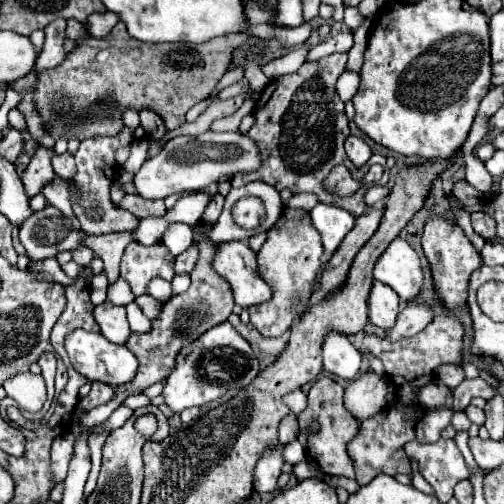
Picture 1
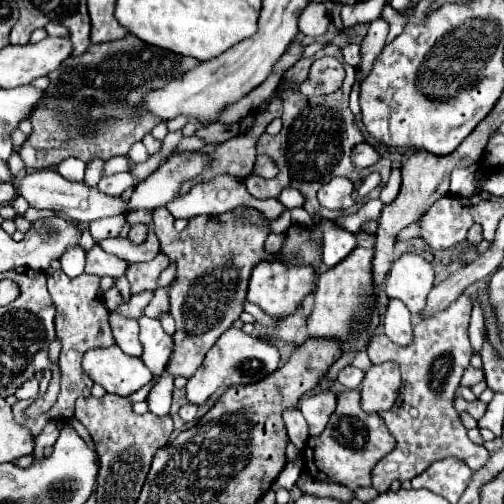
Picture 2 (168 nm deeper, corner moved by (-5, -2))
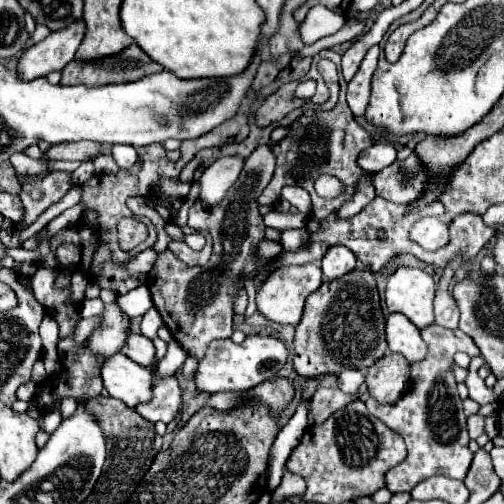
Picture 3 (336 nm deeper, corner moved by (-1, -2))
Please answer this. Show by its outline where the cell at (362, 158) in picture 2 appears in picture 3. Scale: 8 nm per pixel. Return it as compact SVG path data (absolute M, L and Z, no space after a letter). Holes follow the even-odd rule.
M375 142L371 144L367 150L363 150L357 158L357 164L365 170L365 172L377 172L385 166L389 166L395 160L397 150L389 144L389 142Z

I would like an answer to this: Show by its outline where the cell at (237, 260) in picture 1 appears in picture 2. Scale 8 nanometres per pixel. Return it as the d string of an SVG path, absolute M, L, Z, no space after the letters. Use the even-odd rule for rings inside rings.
M261 260L253 266L247 300L261 306L263 312L273 316L287 316L291 314L305 298L305 294L311 292L315 270L311 266L283 266L281 262L273 260Z

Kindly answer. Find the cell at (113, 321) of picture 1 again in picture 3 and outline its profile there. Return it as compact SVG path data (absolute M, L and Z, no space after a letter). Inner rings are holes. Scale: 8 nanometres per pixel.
M129 334L129 344L123 354L141 366L155 366L155 346L143 334Z

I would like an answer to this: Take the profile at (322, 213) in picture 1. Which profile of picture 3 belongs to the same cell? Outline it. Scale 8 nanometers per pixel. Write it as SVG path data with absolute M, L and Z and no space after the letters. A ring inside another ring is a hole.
M331 246L327 254L323 256L323 278L327 282L345 276L349 270L355 270L357 260L353 258L351 250L345 250L345 246Z

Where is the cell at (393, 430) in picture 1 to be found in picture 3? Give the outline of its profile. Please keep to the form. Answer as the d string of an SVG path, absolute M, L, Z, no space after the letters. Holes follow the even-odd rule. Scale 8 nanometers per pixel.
M433 324L421 330L429 354L423 362L411 364L411 390L399 398L395 404L375 404L373 398L367 398L367 408L373 416L383 420L391 430L401 434L407 444L407 458L401 466L395 466L387 474L387 488L391 494L409 492L419 482L443 474L453 480L463 480L471 466L471 450L469 450L469 434L467 434L467 418L463 414L463 404L457 394L457 382L453 378L451 366L453 356L457 350L479 350L471 338L457 330L443 330L441 326Z

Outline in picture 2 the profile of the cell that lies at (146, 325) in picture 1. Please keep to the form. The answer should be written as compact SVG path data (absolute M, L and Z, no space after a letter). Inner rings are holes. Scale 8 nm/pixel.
M149 316L139 318L139 340L143 344L141 360L153 372L151 384L155 384L161 378L161 372L165 370L167 358L173 348L173 340L169 334L165 334L161 324Z

